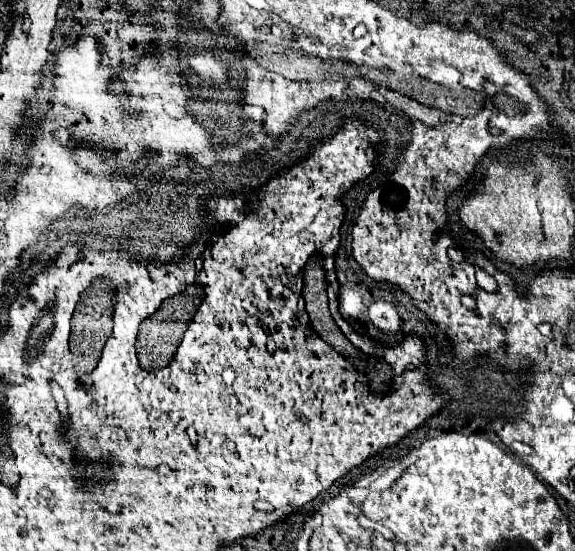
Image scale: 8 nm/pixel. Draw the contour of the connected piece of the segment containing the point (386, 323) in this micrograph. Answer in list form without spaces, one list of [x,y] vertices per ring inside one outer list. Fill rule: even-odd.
[[[377,300],[369,306],[369,320],[377,330],[385,334],[397,334],[399,324],[401,324],[397,308],[385,300]]]

